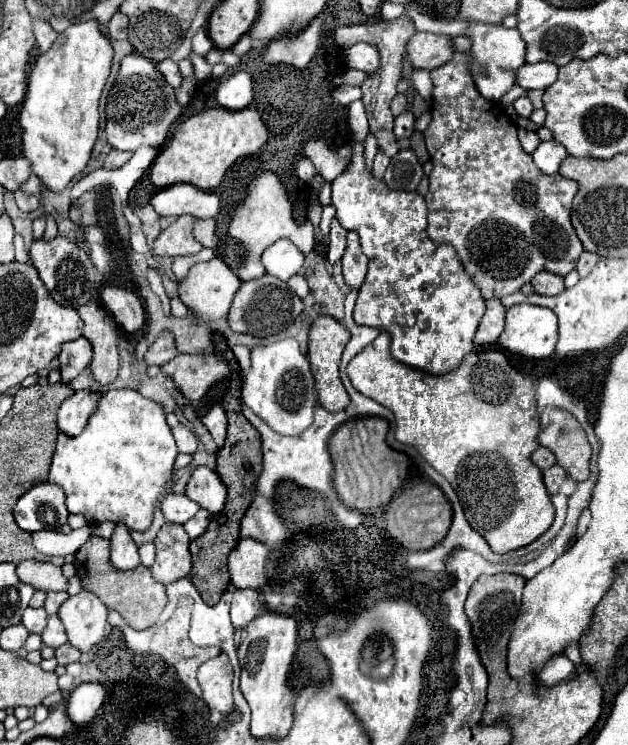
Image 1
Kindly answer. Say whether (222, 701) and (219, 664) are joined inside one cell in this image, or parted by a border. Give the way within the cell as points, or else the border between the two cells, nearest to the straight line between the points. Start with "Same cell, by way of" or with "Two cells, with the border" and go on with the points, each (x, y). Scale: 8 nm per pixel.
Same cell, by way of (210, 689)

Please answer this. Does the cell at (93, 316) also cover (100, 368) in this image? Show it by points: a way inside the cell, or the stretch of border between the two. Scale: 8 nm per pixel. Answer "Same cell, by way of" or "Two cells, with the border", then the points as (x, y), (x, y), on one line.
Same cell, by way of (100, 342)

